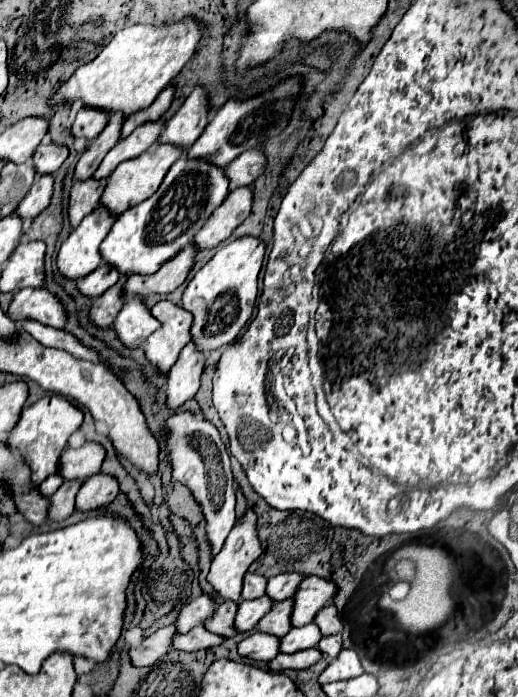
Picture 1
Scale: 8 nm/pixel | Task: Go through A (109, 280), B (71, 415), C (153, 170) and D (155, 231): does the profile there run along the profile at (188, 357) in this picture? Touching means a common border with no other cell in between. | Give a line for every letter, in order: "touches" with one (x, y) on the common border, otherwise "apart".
A: apart
B: apart
C: apart
D: apart

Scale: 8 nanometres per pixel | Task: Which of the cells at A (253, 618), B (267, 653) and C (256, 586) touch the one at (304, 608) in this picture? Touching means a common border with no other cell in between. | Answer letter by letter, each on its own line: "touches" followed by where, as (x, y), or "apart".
A: apart
B: apart
C: apart

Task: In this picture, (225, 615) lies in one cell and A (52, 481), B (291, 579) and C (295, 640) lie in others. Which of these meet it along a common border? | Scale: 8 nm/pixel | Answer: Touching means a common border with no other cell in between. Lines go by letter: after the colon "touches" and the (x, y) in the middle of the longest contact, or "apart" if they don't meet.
A: apart
B: apart
C: apart

